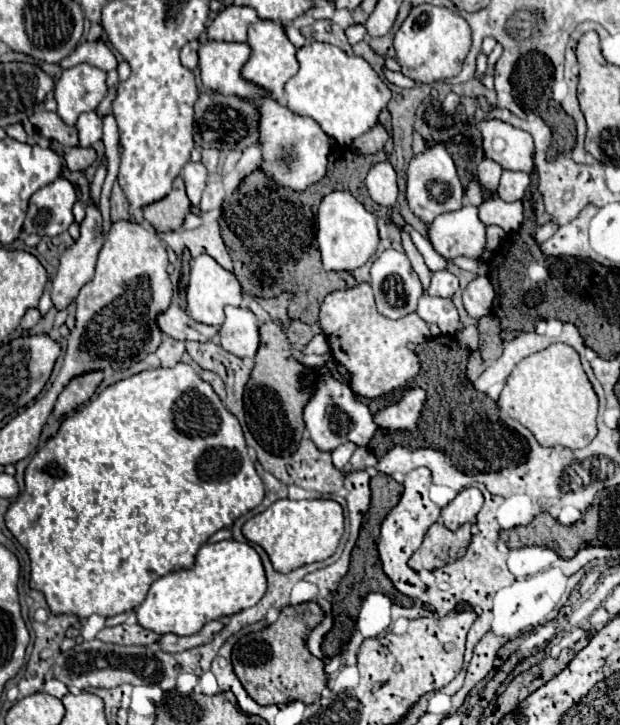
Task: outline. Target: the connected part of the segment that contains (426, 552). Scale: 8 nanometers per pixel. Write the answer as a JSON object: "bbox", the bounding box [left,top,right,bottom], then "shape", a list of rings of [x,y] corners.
{"bbox":[412,522,470,570],"shape":[[[436,522],[426,532],[422,546],[412,554],[412,570],[436,570],[448,562],[464,556],[470,544],[470,524],[462,524],[458,530],[448,530],[444,524]]]}

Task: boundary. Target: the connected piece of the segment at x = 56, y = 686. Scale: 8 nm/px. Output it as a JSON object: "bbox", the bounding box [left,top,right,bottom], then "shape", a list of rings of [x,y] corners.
{"bbox":[44,678,68,698],"shape":[[[50,678],[50,680],[46,680],[46,682],[44,682],[44,692],[52,694],[54,698],[62,698],[62,696],[66,696],[66,694],[68,694],[68,688],[66,688],[60,680]]]}

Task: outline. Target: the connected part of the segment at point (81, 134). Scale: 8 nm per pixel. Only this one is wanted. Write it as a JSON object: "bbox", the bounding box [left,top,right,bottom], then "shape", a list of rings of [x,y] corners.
{"bbox":[76,112,102,148],"shape":[[[96,112],[80,114],[76,128],[78,128],[78,138],[82,148],[90,148],[94,142],[102,138],[102,120],[96,116]]]}

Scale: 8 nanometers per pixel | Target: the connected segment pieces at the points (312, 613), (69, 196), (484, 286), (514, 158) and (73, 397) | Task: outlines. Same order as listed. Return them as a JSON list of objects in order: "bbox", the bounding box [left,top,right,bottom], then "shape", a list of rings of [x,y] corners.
[{"bbox":[232,602,326,704],"shape":[[[304,602],[298,606],[282,608],[278,620],[260,632],[242,636],[232,650],[232,666],[242,682],[244,690],[258,704],[284,704],[300,700],[314,704],[320,692],[326,688],[324,664],[310,654],[306,646],[308,632],[322,622],[322,610],[316,602]]]},{"bbox":[24,178,76,236],"shape":[[[56,178],[52,184],[32,194],[24,220],[26,234],[58,236],[74,222],[72,206],[76,202],[76,190],[66,178]]]},{"bbox":[464,276,494,320],"shape":[[[476,276],[464,288],[464,308],[476,320],[482,318],[484,314],[490,314],[492,300],[494,300],[494,288],[486,276]]]},{"bbox":[478,120,534,172],"shape":[[[500,120],[478,122],[478,130],[484,138],[484,154],[488,158],[498,162],[504,170],[532,172],[534,142],[528,132]]]},{"bbox":[54,370,102,418],"shape":[[[92,370],[80,376],[74,376],[62,390],[62,394],[58,396],[58,402],[54,406],[54,418],[78,408],[80,404],[84,404],[86,400],[90,400],[90,396],[96,392],[98,384],[102,382],[102,370]]]}]

